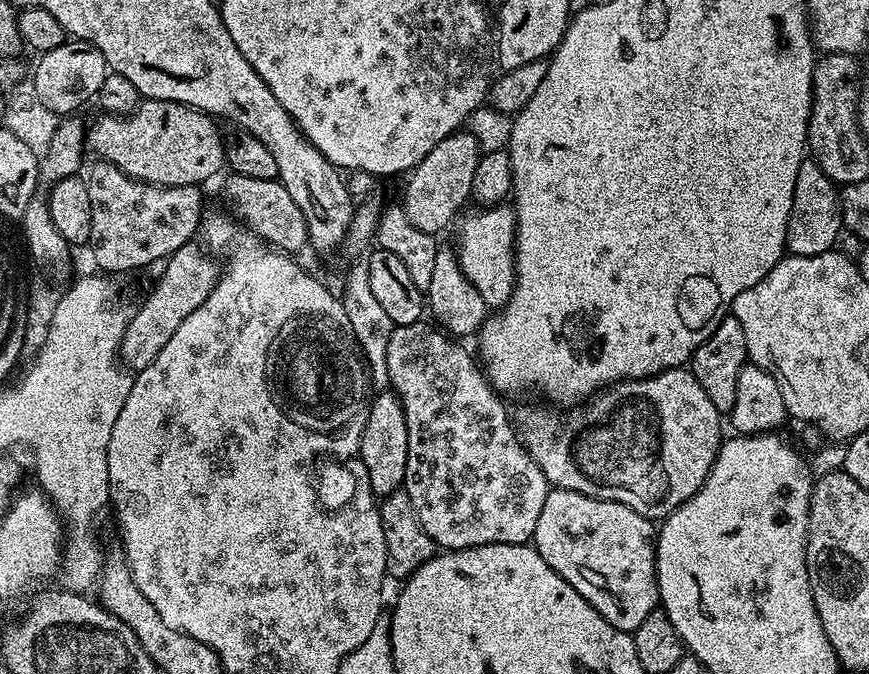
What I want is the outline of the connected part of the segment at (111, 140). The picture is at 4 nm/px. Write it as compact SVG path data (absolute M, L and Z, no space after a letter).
M147 98L141 99L133 112L127 114L100 114L93 124L89 123L86 128L86 144L89 149L92 148L97 152L97 157L103 158L107 163L118 166L118 170L122 170L127 176L132 176L136 180L145 180L148 184L159 184L162 188L169 188L170 186L190 186L191 184L200 186L203 185L203 180L208 180L221 167L225 167L226 161L224 159L224 141L225 137L220 136L221 125L217 123L213 117L209 116L207 112L201 112L199 108L192 108L188 104L182 102L170 102L169 100L150 100Z

